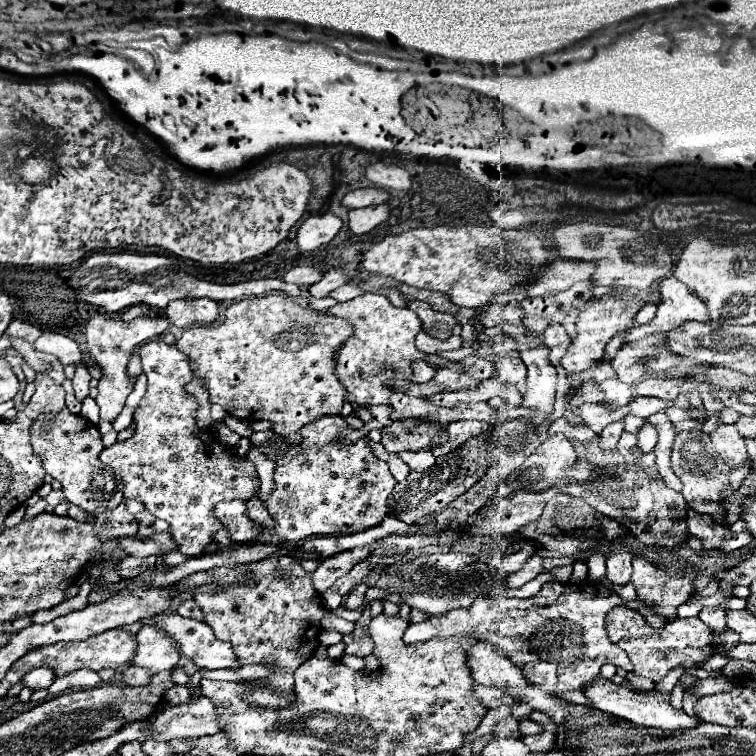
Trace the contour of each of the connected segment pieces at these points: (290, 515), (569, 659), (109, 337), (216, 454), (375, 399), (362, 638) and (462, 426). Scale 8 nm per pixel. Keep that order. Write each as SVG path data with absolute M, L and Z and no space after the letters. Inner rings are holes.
M326 414L300 430L304 440L290 446L286 456L274 458L278 462L274 472L276 490L266 500L266 508L278 522L278 528L270 528L270 534L300 542L308 536L362 532L384 520L388 514L386 502L396 480L392 478L388 464L376 458L374 450L366 444L368 436L350 446L340 444L340 430L346 426L344 416ZM360 482L368 484L366 490L360 490Z
M554 584L548 588L544 586L536 598L544 604L526 610L510 610L504 614L496 634L490 638L506 658L524 670L528 682L550 694L556 694L582 688L584 682L590 682L596 678L596 674L600 674L604 664L632 670L628 654L618 644L608 640L604 626L604 616L608 610L624 606L624 600L618 594L604 584L594 584L590 594L580 590L576 584Z
M98 312L90 318L90 322L86 324L86 346L88 346L88 352L92 354L92 360L100 366L100 372L102 372L102 378L98 380L98 398L96 398L102 420L116 420L116 416L124 408L126 396L134 388L136 378L128 374L128 360L132 352L148 338L162 334L166 328L168 328L168 320L162 316L138 316L126 322L126 320L114 320Z
M150 340L138 348L138 354L142 356L142 370L148 376L148 390L134 412L136 434L124 442L106 446L100 454L100 460L110 466L116 476L124 478L124 498L140 500L150 514L166 520L170 524L168 532L180 546L180 552L188 558L194 558L200 556L212 542L212 536L224 528L222 520L214 514L216 504L252 498L260 486L260 480L256 466L246 456L238 456L234 448L222 444L214 430L204 430L196 424L198 400L186 392L185 386L191 381L193 373L191 371L191 377L188 376L188 358L184 352L178 350L176 344Z
M360 294L348 302L336 304L328 310L330 314L344 316L352 324L356 324L356 330L348 342L340 348L340 354L336 356L336 372L340 374L340 382L344 382L346 390L356 398L360 406L376 406L376 404L388 404L388 398L396 392L392 386L388 386L390 380L410 380L412 378L412 362L424 360L432 368L460 368L460 362L446 360L438 354L426 354L420 352L414 344L414 336L422 330L420 318L406 308L396 308L390 304L390 300L382 294Z
M356 624L354 626L354 632L352 634L348 634L346 638L344 638L344 642L346 642L346 654L354 654L354 656L368 656L370 652L372 652L372 640L368 638L368 632L366 632L366 626L360 626L360 624Z
M458 420L458 422L450 422L444 426L444 432L448 436L448 440L444 444L436 444L432 448L432 452L436 456L446 456L448 452L452 452L456 446L460 446L464 440L468 440L468 436L474 434L482 434L490 428L490 424L486 422L474 422L474 420Z

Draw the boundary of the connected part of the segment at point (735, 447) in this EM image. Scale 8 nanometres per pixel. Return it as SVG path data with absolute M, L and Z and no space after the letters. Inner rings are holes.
M724 424L724 426L720 426L716 432L712 432L708 436L712 447L722 456L730 473L740 464L744 464L748 460L748 456L746 456L745 438L736 430L736 426L732 426L732 424ZM724 426L730 426L730 428L724 428Z

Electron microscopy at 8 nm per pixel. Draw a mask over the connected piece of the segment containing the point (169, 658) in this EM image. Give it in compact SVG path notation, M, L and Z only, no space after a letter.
M146 622L140 632L136 634L136 656L132 658L132 664L148 668L152 674L158 674L162 670L172 670L178 664L180 652L176 642L158 626L152 622Z

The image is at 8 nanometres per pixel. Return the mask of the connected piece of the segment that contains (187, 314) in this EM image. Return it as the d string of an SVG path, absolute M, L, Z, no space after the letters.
M184 298L168 306L166 316L180 328L198 324L210 324L218 318L218 304L212 298Z

